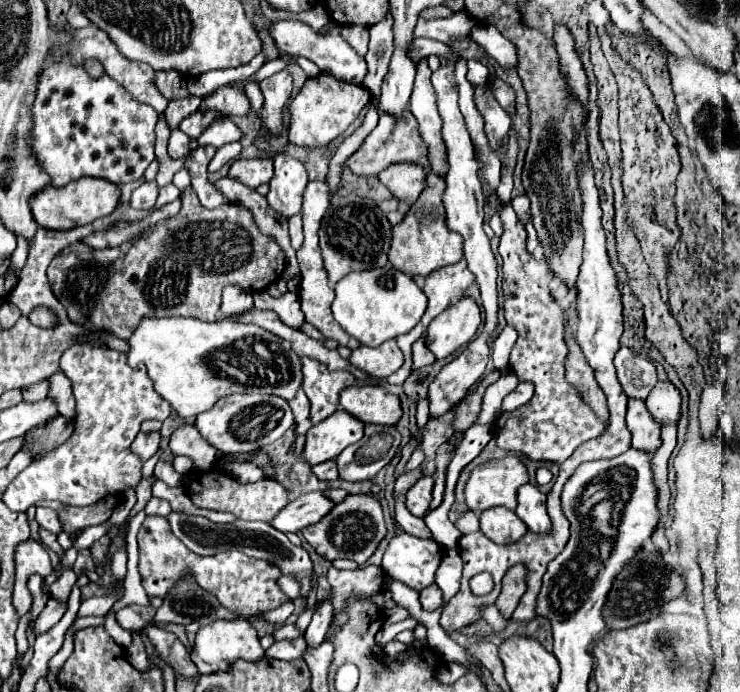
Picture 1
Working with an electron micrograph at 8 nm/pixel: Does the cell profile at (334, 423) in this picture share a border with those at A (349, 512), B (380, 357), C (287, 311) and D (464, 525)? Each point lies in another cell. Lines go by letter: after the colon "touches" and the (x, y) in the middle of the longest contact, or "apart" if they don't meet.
A: apart
B: apart
C: apart
D: apart

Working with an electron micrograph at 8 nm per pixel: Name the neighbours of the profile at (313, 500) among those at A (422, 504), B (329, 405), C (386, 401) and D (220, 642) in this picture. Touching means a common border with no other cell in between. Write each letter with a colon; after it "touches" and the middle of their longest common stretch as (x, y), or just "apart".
A: apart
B: apart
C: apart
D: apart

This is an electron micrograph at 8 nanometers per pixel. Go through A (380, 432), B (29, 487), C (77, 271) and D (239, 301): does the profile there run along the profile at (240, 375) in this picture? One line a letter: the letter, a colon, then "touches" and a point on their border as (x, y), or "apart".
A: apart
B: touches (150, 378)
C: touches (170, 316)
D: touches (228, 317)

